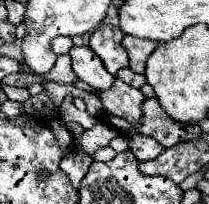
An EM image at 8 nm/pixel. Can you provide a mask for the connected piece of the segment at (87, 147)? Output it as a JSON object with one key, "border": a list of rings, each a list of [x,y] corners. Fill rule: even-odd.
{"border":[[[99,121],[93,129],[87,129],[79,139],[75,139],[75,147],[87,155],[93,157],[93,153],[101,147],[107,147],[107,143],[117,137],[119,131],[115,127],[111,127],[109,123]]]}

